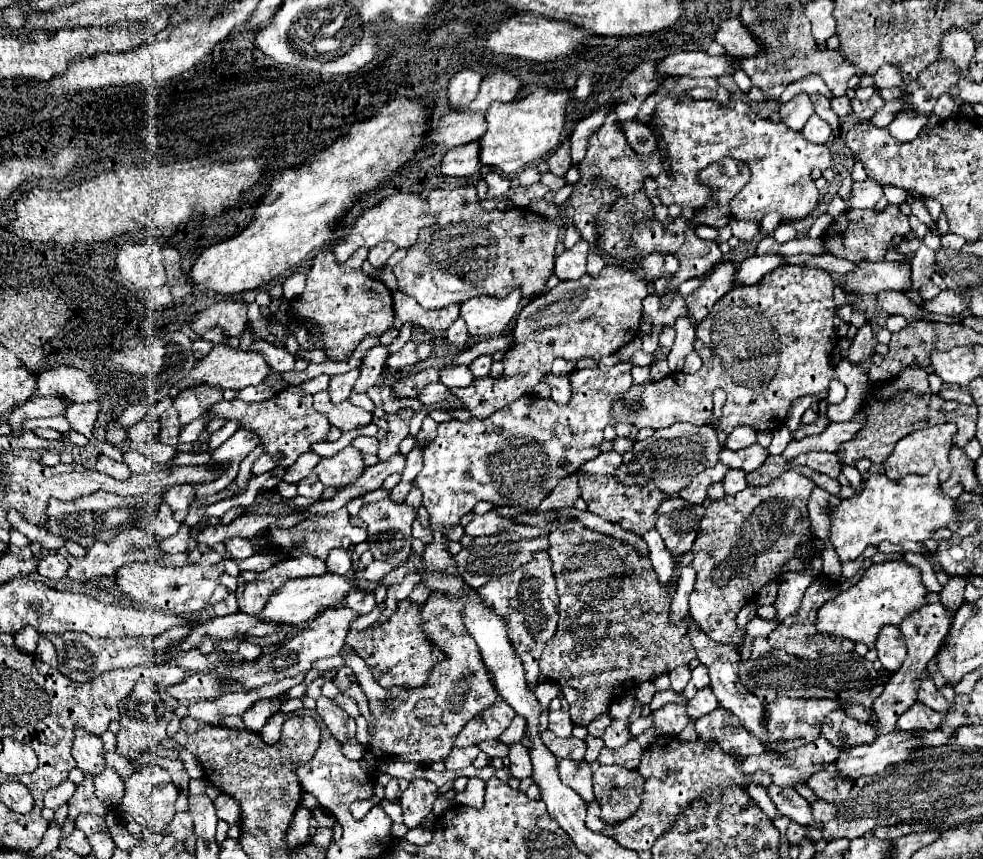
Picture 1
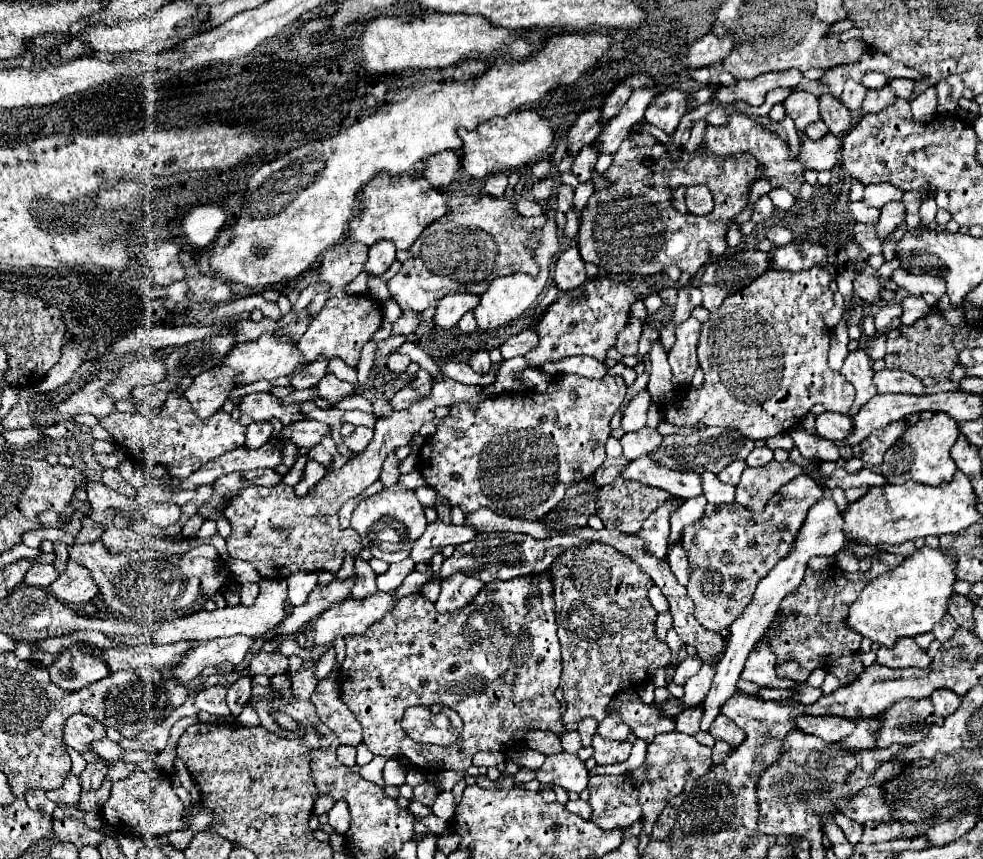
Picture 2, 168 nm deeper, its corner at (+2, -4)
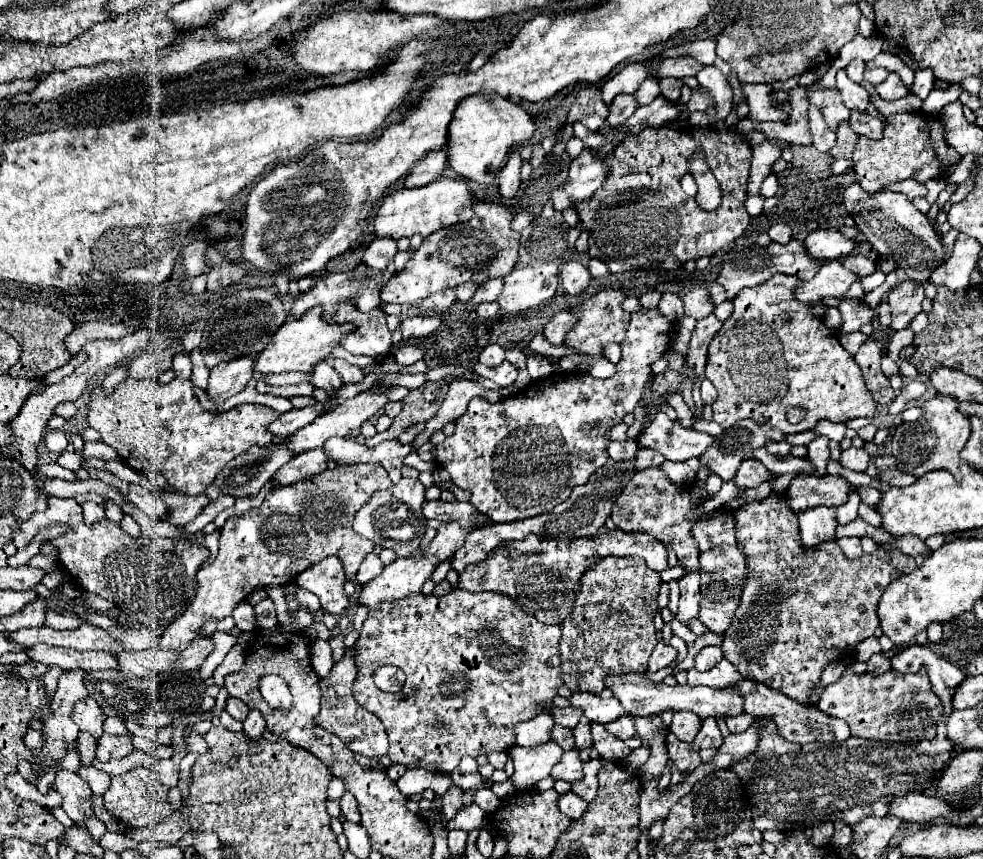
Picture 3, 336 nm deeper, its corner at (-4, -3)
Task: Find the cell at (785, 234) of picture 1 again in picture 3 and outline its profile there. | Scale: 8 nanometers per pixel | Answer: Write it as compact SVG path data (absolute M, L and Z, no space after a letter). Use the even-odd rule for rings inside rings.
M774 224L770 230L768 230L772 242L778 242L778 244L788 244L792 240L792 228L788 224Z

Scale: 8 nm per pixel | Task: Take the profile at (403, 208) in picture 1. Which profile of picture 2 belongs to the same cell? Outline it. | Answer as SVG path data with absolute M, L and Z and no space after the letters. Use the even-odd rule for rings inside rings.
M376 177L363 188L363 192L365 197L361 199L360 211L350 221L350 237L366 243L368 247L380 239L388 239L396 245L396 249L410 249L410 245L432 221L448 213L444 195L436 189L430 189L426 179ZM382 195L388 195L388 199Z

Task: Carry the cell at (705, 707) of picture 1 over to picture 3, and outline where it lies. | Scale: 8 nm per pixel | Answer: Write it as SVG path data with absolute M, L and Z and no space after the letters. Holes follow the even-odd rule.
M676 712L670 724L670 732L684 742L692 742L702 726L702 718L692 712Z

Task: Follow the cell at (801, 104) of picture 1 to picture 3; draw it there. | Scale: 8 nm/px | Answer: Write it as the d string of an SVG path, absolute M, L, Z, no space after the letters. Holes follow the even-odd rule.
M836 88L832 90L814 90L808 92L808 102L812 106L818 106L822 110L822 116L826 120L826 124L836 130L838 122L842 122L844 118L848 118L848 108L842 102L842 96Z

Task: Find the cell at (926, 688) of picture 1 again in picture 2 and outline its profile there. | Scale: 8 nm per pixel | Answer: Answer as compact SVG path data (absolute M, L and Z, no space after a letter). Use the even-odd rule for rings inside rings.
M938 689L936 693L932 693L932 703L936 707L936 713L946 717L946 715L952 715L958 707L960 707L960 701L962 701L962 695L958 693L952 693L950 689Z

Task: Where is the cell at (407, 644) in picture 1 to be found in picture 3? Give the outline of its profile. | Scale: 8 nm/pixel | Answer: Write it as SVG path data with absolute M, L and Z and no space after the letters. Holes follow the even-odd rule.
M452 590L448 592L446 596L438 598L434 594L430 596L424 596L422 592L410 596L410 600L402 600L402 604L398 604L398 608L382 608L382 612L370 612L368 618L364 620L364 626L360 630L360 638L358 642L354 644L354 660L356 660L356 670L358 670L358 676L354 680L354 686L352 686L352 694L354 694L354 700L370 710L386 728L386 734L388 734L388 758L392 762L398 762L398 764L404 764L408 768L424 768L428 772L440 772L440 774L450 774L464 756L472 756L472 758L478 758L478 756L488 756L492 752L506 752L508 748L514 746L516 742L516 736L514 736L514 726L518 722L524 722L524 720L530 720L542 712L546 714L552 714L556 710L556 704L554 704L554 698L556 698L556 692L558 688L564 684L562 680L562 656L560 656L560 636L562 636L562 630L560 626L550 626L550 624L542 624L538 622L534 616L526 614L510 596L504 596L500 592L480 592L480 594L470 594L470 592L464 592L464 590ZM384 664L392 664L392 666L400 666L406 674L406 682L402 686L402 692L400 696L396 694L386 694L382 690L378 690L374 686L374 680L372 680L372 674L376 672L376 668L384 666ZM436 718L442 718L446 720L446 724L450 724L450 732L436 732L436 730L430 730L434 720Z

